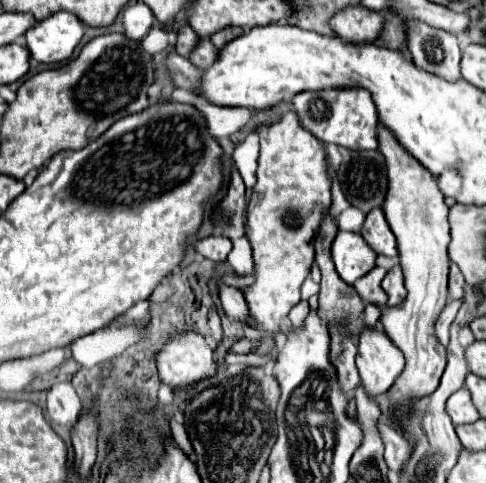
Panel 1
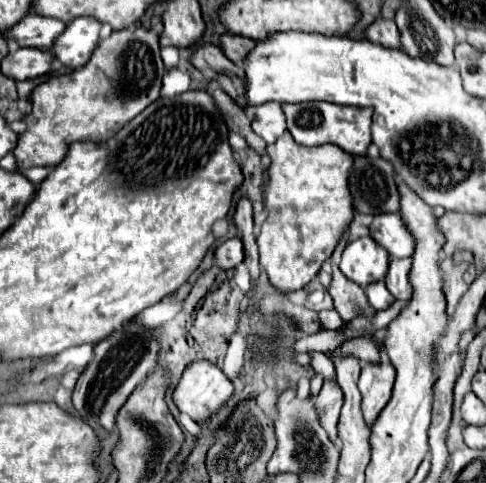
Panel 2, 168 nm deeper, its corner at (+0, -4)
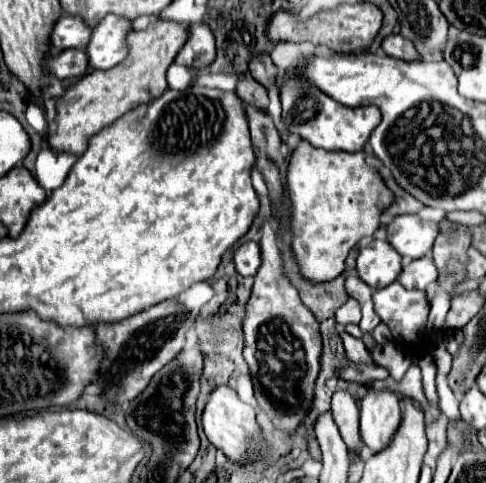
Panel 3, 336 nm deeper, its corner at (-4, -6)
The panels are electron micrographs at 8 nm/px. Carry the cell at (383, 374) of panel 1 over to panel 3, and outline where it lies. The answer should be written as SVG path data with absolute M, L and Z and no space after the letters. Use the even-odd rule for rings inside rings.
M367 388L359 406L361 412L361 438L363 444L375 454L389 444L389 438L401 422L399 398L391 390Z

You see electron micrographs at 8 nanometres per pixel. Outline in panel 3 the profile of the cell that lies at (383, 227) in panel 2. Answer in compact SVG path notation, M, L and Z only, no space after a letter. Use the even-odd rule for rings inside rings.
M403 214L387 224L387 242L403 258L421 258L437 238L437 224L423 222L417 214Z

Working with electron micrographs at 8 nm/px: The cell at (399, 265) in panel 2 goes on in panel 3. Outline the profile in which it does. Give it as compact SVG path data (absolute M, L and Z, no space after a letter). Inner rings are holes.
M419 258L407 262L397 278L397 282L407 290L425 290L435 280L437 280L437 268L431 258Z

